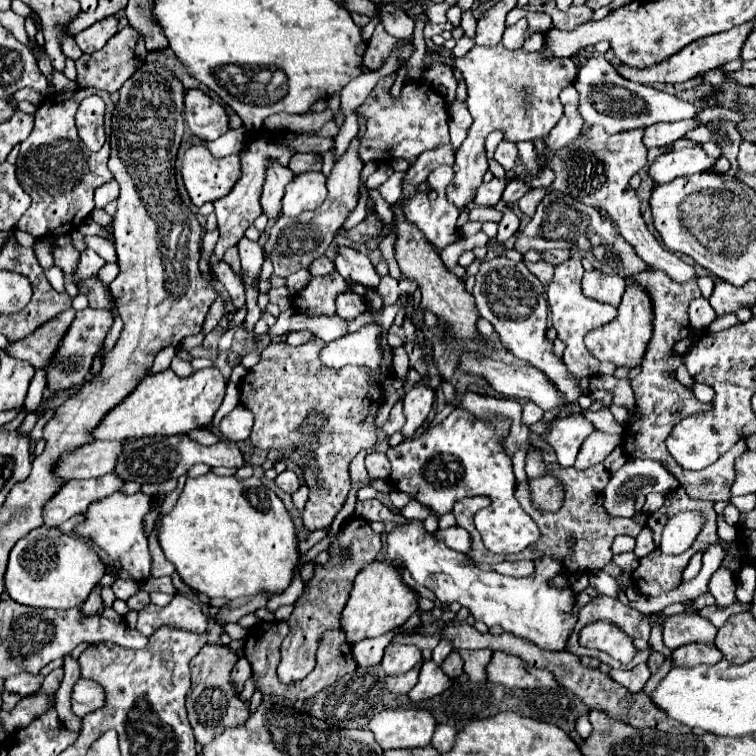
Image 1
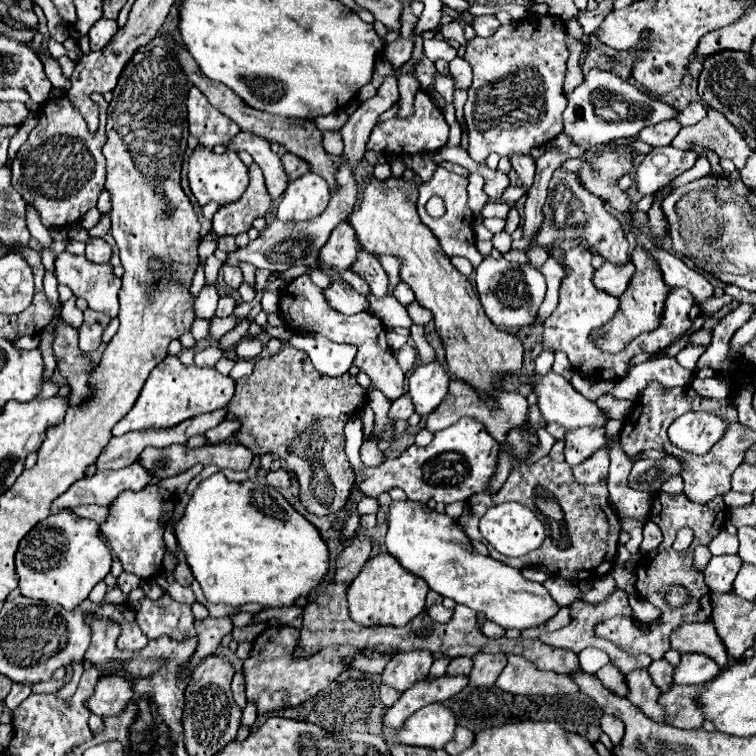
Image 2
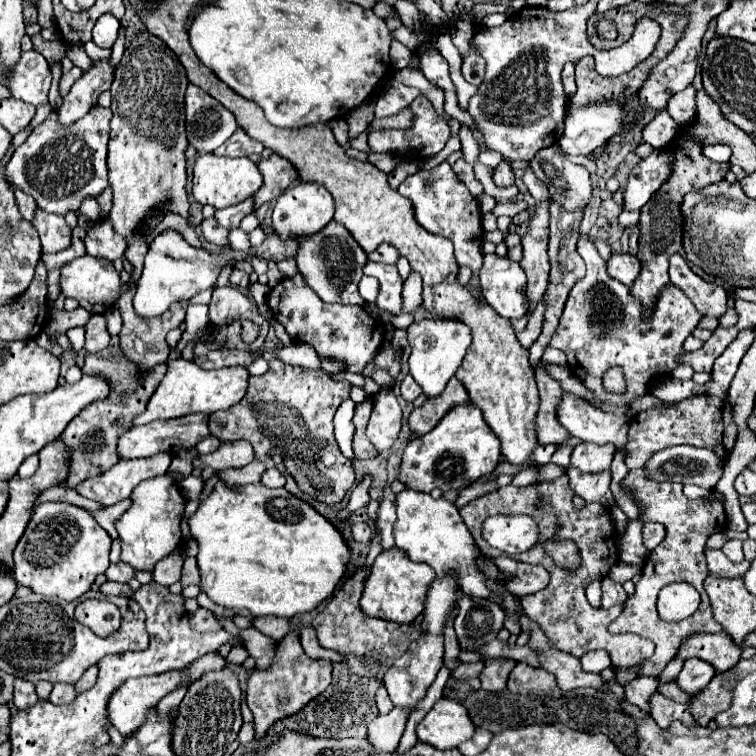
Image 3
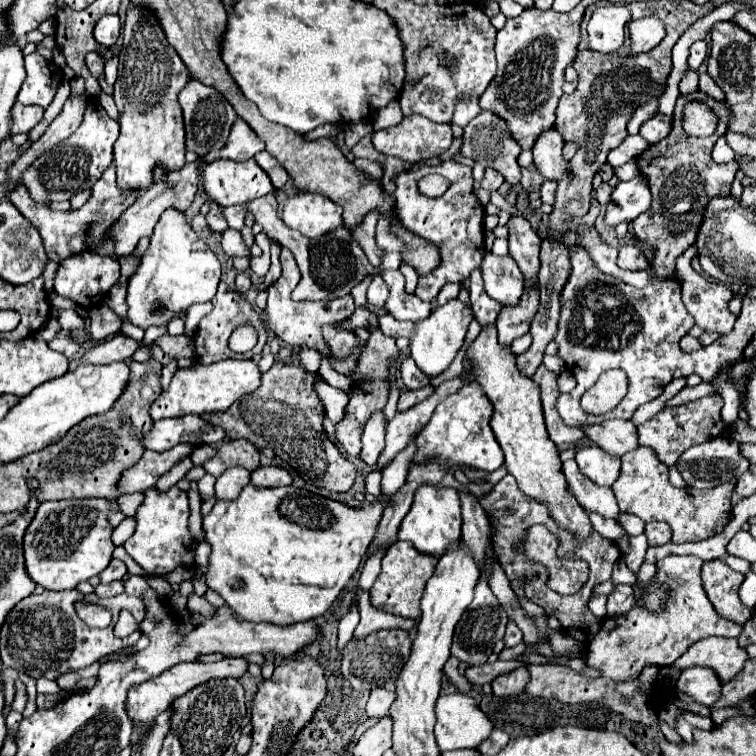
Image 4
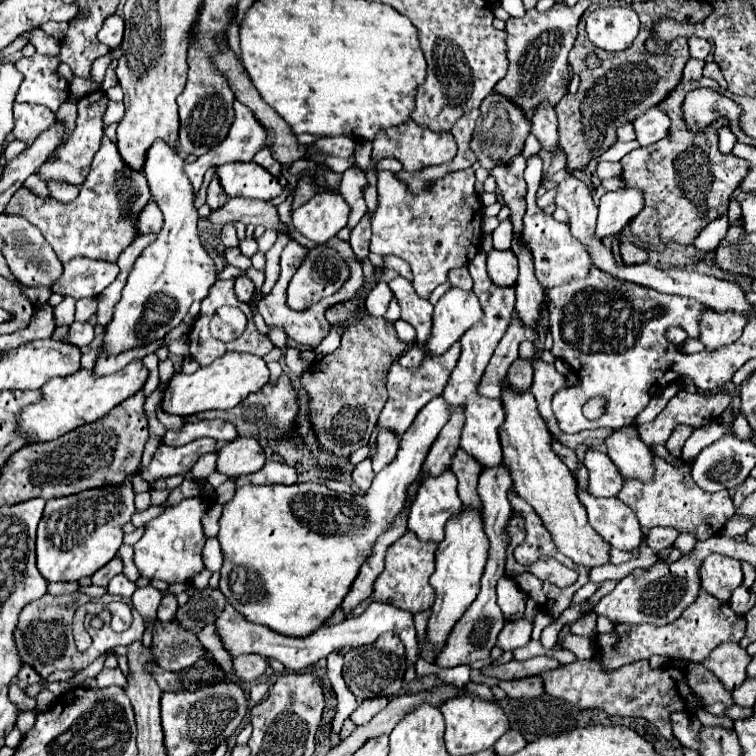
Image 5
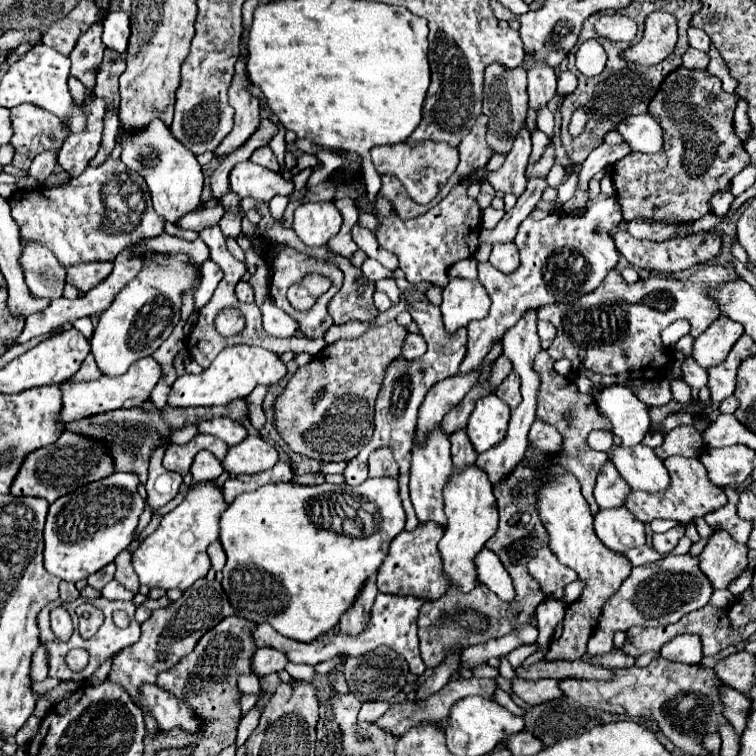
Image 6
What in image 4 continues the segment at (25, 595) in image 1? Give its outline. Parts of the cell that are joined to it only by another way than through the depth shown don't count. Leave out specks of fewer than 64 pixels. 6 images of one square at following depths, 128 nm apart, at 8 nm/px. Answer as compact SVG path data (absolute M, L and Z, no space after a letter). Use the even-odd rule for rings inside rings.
M104 498L42 502L24 536L28 576L46 590L72 590L78 582L100 574L114 552L114 528L108 516L118 510L118 502Z

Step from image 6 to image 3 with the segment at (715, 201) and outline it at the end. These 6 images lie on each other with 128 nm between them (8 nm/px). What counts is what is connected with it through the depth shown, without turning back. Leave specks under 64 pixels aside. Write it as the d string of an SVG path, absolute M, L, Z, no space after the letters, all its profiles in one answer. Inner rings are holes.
M680 254L670 258L670 282L688 296L688 300L694 304L694 308L702 316L722 318L726 314L726 310L728 310L726 290L718 284L710 284L710 282L702 280L698 274L694 274Z

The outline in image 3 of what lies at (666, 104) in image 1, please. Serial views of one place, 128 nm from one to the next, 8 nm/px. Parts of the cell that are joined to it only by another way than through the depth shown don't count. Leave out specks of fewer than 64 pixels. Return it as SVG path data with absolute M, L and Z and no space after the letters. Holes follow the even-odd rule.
M602 102L594 106L576 108L564 122L564 132L558 140L568 156L592 152L592 148L610 140L624 130L624 120L634 120L618 102Z

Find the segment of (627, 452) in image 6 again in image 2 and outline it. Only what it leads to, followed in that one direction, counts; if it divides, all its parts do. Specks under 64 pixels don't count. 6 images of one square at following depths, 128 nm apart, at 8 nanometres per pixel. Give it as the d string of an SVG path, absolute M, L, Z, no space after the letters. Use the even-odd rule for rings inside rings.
M560 374L534 378L534 390L538 394L538 406L546 422L556 422L570 428L606 428L608 418L596 402L584 398L574 386Z

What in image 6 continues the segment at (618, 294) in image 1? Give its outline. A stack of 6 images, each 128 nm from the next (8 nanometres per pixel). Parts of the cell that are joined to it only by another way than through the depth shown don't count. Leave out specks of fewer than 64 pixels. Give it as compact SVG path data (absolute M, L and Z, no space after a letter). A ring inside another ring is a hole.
M618 228L614 234L614 242L618 252L632 264L636 270L648 270L648 272L658 272L658 274L674 274L680 270L688 270L694 264L702 264L712 260L722 252L722 236L720 232L698 232L698 234L688 234L688 236L674 236L664 242L654 242L654 240L638 240L628 234L628 230Z

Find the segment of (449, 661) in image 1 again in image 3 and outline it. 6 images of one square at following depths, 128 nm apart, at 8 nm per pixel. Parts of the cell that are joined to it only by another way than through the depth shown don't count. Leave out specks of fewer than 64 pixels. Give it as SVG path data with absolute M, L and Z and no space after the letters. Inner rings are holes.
M474 662L474 664L460 664L452 676L456 680L470 680L470 678L480 678L480 672L484 670L484 662Z

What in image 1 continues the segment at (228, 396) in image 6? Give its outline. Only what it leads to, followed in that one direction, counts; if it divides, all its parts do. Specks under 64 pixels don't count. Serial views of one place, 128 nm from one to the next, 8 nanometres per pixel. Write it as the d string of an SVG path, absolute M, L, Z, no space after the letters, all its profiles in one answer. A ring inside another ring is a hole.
M166 368L158 374L146 376L124 402L108 412L106 418L94 428L94 438L126 440L144 436L186 434L198 426L210 424L214 412L224 400L224 392L226 380L222 378L218 368L202 368L188 378L180 378L172 368Z

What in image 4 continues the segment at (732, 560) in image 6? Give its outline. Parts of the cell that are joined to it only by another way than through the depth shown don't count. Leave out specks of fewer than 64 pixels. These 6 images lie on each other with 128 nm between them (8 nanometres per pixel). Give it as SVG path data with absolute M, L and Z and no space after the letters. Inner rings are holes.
M710 560L702 566L702 584L714 608L720 616L738 624L744 624L752 616L752 610L738 598L738 588L742 582L744 576L726 566L724 560Z

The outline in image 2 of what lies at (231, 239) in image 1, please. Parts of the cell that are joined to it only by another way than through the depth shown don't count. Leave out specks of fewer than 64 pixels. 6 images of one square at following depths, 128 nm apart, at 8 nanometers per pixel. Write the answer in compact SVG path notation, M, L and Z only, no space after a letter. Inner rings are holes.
M250 164L250 186L244 196L232 204L220 206L220 210L212 218L212 228L218 236L238 236L240 232L248 232L254 218L264 216L272 204L268 190L264 188L264 174L256 164ZM210 256L206 260L206 266L204 266L204 272L206 272L206 284L216 284L216 278L218 278L218 272L222 268L222 262L216 258L216 256Z

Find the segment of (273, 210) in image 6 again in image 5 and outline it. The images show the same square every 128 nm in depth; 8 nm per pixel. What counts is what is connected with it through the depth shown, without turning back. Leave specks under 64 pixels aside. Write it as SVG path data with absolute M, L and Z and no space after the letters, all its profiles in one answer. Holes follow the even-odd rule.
M267 229L264 234L256 239L258 249L262 252L267 252L275 243L277 239L277 232L274 229Z

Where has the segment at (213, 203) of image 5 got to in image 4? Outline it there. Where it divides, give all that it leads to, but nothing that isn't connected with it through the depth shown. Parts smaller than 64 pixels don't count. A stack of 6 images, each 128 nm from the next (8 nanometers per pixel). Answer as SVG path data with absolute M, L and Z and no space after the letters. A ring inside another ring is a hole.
M208 202L208 206L210 206L210 212L208 212L208 216L206 216L208 226L210 226L212 230L216 230L216 232L224 232L224 230L228 228L228 224L226 224L226 220L224 220L224 214L222 214L220 204Z

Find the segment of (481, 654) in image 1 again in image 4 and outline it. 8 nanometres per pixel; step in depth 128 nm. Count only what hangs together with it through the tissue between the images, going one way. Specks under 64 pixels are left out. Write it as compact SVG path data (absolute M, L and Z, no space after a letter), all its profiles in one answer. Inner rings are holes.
M518 668L510 674L498 676L492 682L492 690L496 696L516 696L516 694L524 692L526 686L528 686L528 670L526 668Z

